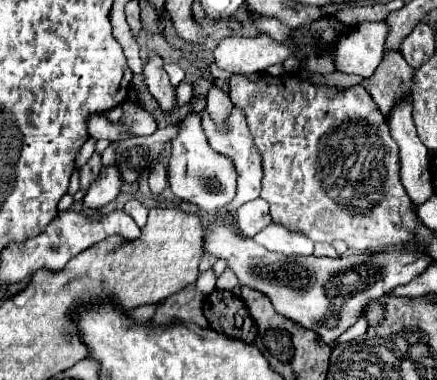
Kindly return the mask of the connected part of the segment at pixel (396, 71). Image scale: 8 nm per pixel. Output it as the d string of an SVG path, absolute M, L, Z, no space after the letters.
M385 51L383 61L375 69L371 79L365 79L363 87L373 95L379 109L383 109L385 115L389 115L391 103L399 95L409 93L413 69L407 65L407 61L399 55L399 51Z

